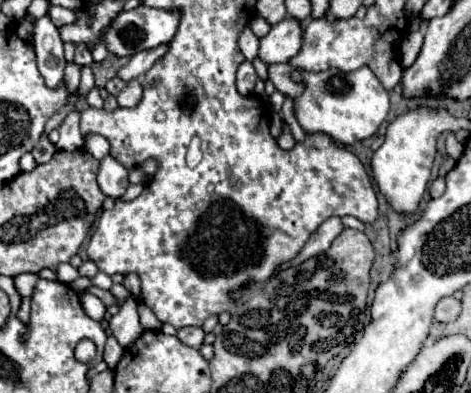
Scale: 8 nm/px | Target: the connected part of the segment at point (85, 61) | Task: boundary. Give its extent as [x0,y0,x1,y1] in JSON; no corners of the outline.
[73,45,93,67]

